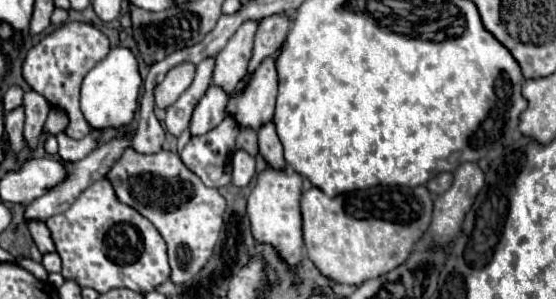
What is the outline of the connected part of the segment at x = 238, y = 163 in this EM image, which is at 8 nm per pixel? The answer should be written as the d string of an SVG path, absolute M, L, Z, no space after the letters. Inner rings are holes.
M236 150L232 156L232 182L236 186L244 188L244 186L248 186L248 182L252 180L254 174L256 174L254 158L244 150Z

